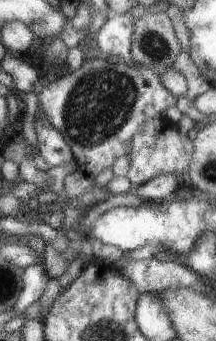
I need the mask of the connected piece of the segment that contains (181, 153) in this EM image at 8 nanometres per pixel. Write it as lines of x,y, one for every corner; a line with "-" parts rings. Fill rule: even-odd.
165,116
157,119
145,119
139,127
139,131
129,141
129,151
126,153
129,158
129,167
125,177
131,187
139,187
147,183
157,175
170,175
183,173
188,167
192,154
191,140
186,135
177,131
177,124
169,121

